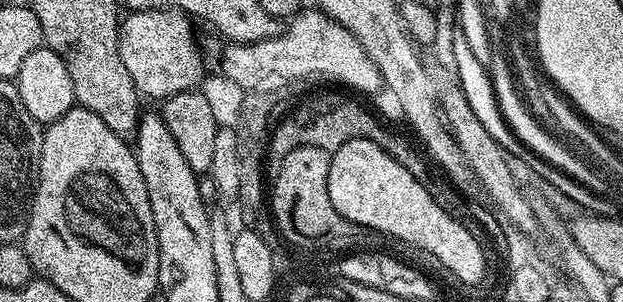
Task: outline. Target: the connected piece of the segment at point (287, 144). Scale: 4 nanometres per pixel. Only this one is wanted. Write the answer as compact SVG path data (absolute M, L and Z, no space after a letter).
M318 94L315 98L300 103L279 126L277 123L273 127L268 143L268 162L273 169L277 169L284 160L284 156L288 156L288 152L292 152L292 148L311 146L333 152L339 150L344 144L348 144L348 140L357 138L367 138L380 148L384 148L384 152L388 152L388 156L392 156L401 166L408 168L408 172L412 172L412 176L416 176L416 180L420 180L420 184L424 184L424 188L428 188L432 200L436 200L436 204L440 204L440 208L444 208L451 216L465 224L468 232L478 234L478 238L482 238L487 227L483 223L478 223L466 211L465 204L458 199L458 194L452 187L445 186L438 178L430 178L430 170L426 167L427 159L421 153L418 155L400 135L385 130L360 103L353 102L352 99L345 98L342 94Z

